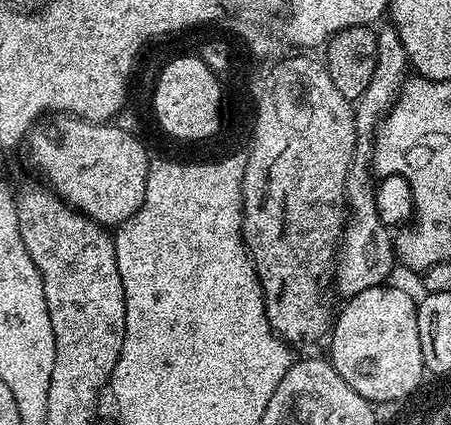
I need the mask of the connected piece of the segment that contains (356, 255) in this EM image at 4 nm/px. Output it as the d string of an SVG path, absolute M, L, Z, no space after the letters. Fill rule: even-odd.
M370 127L370 139L362 143L362 134L357 134L353 147L353 161L345 178L346 206L356 211L343 228L343 237L336 251L333 275L338 277L338 291L343 300L348 300L356 293L364 293L364 289L381 287L387 282L392 267L396 265L393 236L389 226L379 217L376 201L376 185L373 163L375 157L375 137L377 130Z

